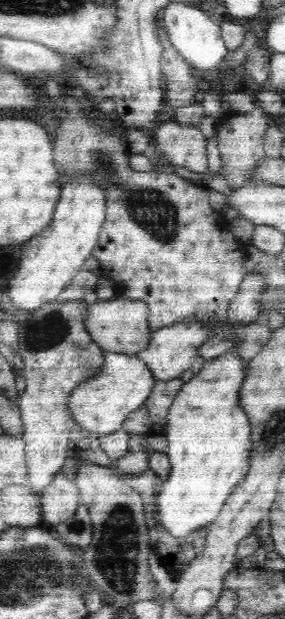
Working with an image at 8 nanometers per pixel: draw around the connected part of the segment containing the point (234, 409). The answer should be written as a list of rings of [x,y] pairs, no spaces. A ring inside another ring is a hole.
[[[223,354],[220,357],[215,357],[215,359],[210,359],[205,361],[200,372],[193,376],[188,382],[182,385],[179,393],[175,396],[171,407],[168,409],[167,414],[167,425],[165,427],[165,434],[167,438],[167,457],[169,462],[171,462],[171,473],[167,477],[167,481],[160,482],[159,493],[156,497],[156,507],[158,507],[158,515],[164,528],[169,531],[171,536],[175,537],[185,537],[191,535],[191,533],[202,533],[205,532],[207,526],[213,523],[219,512],[222,510],[223,504],[227,499],[234,493],[235,487],[247,477],[249,473],[249,455],[251,455],[251,423],[247,419],[247,414],[245,410],[239,406],[239,389],[243,381],[245,381],[245,372],[243,372],[243,363],[245,361],[241,360],[241,357],[231,354]]]

